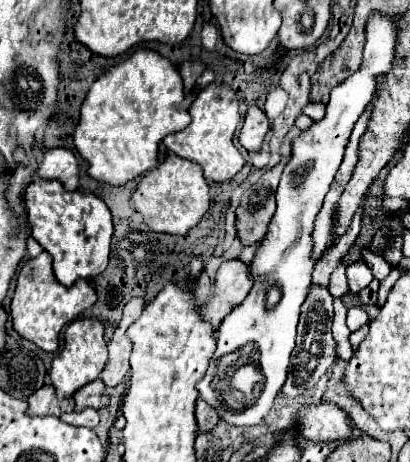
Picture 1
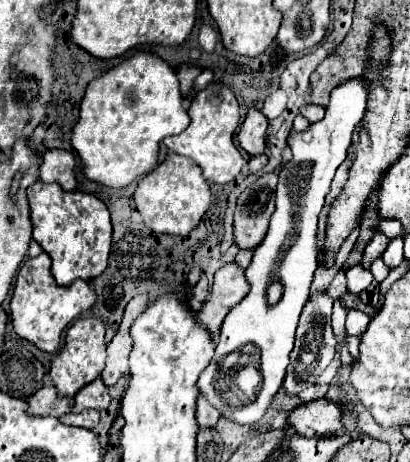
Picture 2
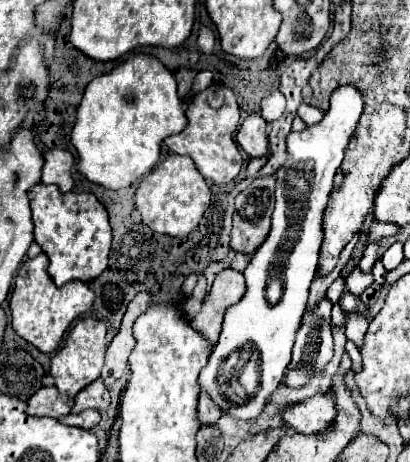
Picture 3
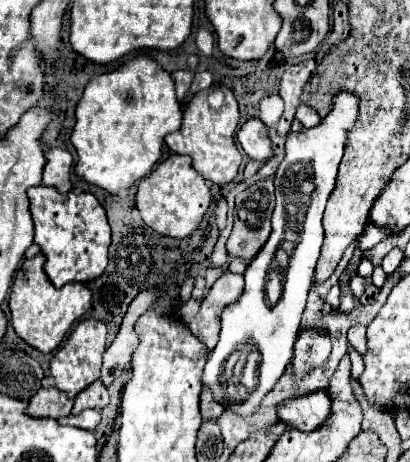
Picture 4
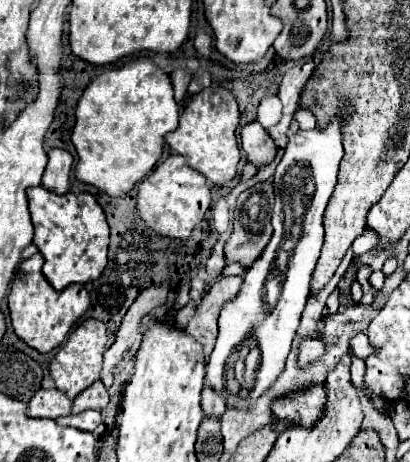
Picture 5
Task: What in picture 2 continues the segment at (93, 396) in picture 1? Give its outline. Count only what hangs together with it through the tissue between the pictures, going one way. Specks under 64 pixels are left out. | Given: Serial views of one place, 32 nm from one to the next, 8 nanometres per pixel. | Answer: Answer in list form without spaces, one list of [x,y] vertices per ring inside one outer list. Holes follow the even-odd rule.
[[[96,378],[92,384],[84,386],[76,394],[74,400],[76,400],[76,404],[74,404],[72,412],[82,412],[82,410],[88,410],[88,408],[102,410],[102,408],[108,408],[108,404],[110,404],[108,390],[106,390],[106,386],[104,386],[104,382],[100,378]]]

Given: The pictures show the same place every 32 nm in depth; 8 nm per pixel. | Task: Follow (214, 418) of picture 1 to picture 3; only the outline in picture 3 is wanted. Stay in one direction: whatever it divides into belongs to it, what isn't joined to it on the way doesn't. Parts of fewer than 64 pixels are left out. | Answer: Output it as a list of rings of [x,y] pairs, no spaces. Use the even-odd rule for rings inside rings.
[[[202,392],[200,402],[198,402],[198,414],[200,414],[202,424],[216,424],[216,420],[222,416],[222,410],[210,400],[206,392]]]

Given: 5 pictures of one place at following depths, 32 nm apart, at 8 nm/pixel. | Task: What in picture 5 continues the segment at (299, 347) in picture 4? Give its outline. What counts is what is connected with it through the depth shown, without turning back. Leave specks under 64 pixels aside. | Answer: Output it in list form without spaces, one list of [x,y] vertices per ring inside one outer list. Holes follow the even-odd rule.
[[[314,338],[314,340],[304,340],[304,342],[300,344],[300,366],[306,366],[306,364],[310,364],[312,360],[318,360],[318,358],[324,354],[324,350],[326,350],[326,344],[320,342],[318,338]]]

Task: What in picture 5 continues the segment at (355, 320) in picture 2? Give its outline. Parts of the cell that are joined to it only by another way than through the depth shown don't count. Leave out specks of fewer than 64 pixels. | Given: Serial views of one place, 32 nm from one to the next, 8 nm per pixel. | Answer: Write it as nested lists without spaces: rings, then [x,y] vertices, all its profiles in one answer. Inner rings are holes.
[[[358,334],[358,336],[352,338],[352,352],[354,352],[354,356],[358,356],[362,360],[366,360],[368,356],[374,354],[374,348],[372,348],[366,334]]]

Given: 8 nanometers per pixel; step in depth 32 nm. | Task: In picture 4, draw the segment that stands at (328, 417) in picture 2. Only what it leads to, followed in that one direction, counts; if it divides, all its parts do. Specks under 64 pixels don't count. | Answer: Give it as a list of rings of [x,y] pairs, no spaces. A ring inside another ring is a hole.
[[[316,390],[294,400],[284,400],[282,404],[276,406],[276,412],[278,418],[284,420],[290,428],[312,430],[318,428],[318,424],[328,418],[330,400],[326,390]]]

